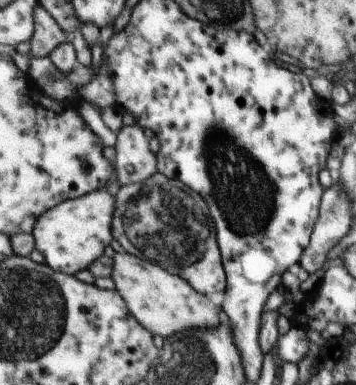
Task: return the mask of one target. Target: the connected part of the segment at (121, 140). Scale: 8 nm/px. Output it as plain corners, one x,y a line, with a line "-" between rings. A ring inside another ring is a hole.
137,124
121,127
116,133
114,150
116,153
114,164
116,165
117,185
142,184
155,173
155,155
149,151
149,143

